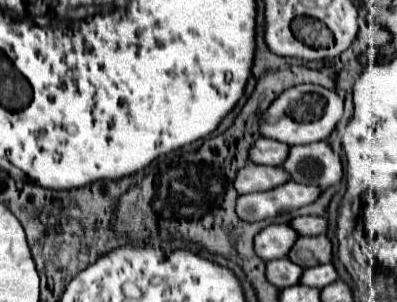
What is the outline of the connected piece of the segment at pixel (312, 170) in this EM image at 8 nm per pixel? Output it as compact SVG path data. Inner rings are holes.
M327 141L291 147L283 167L291 173L293 181L325 189L333 187L343 177L341 157Z

